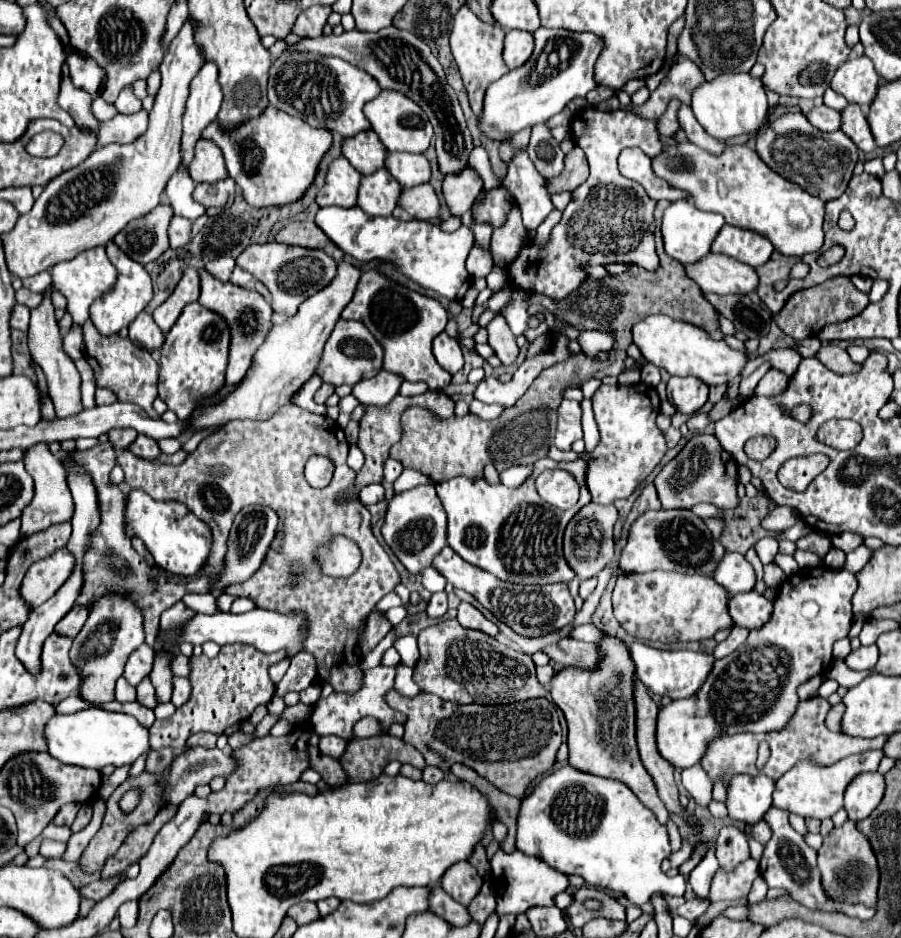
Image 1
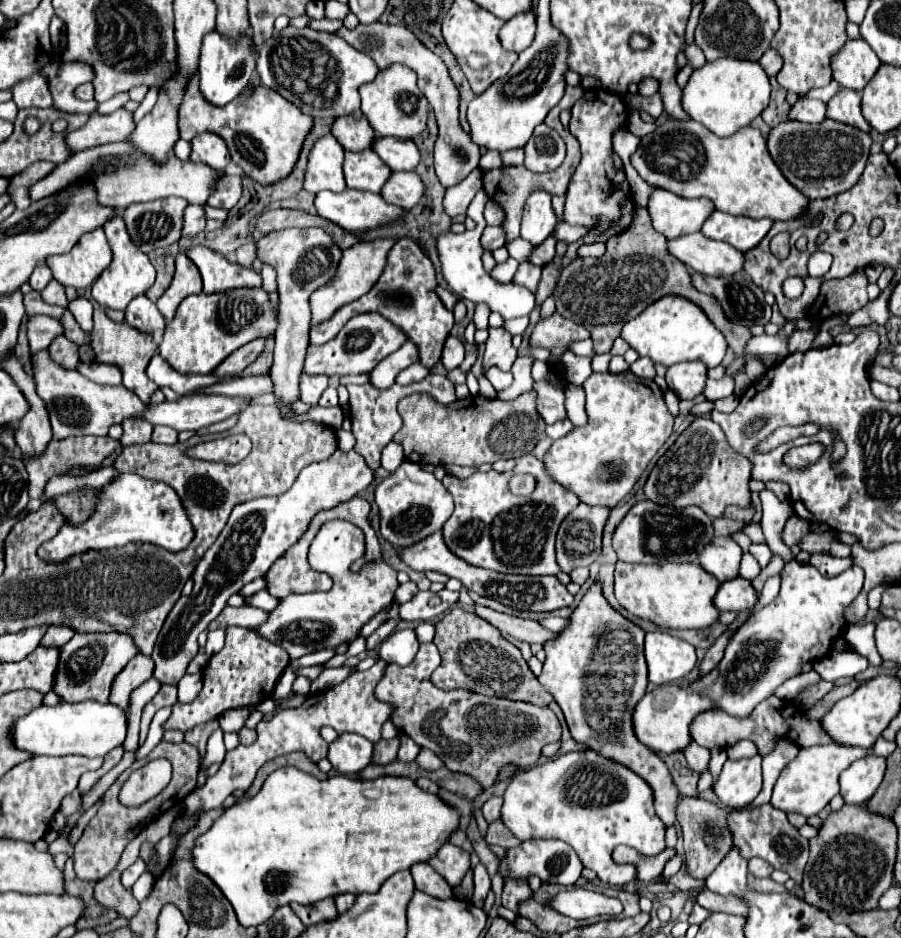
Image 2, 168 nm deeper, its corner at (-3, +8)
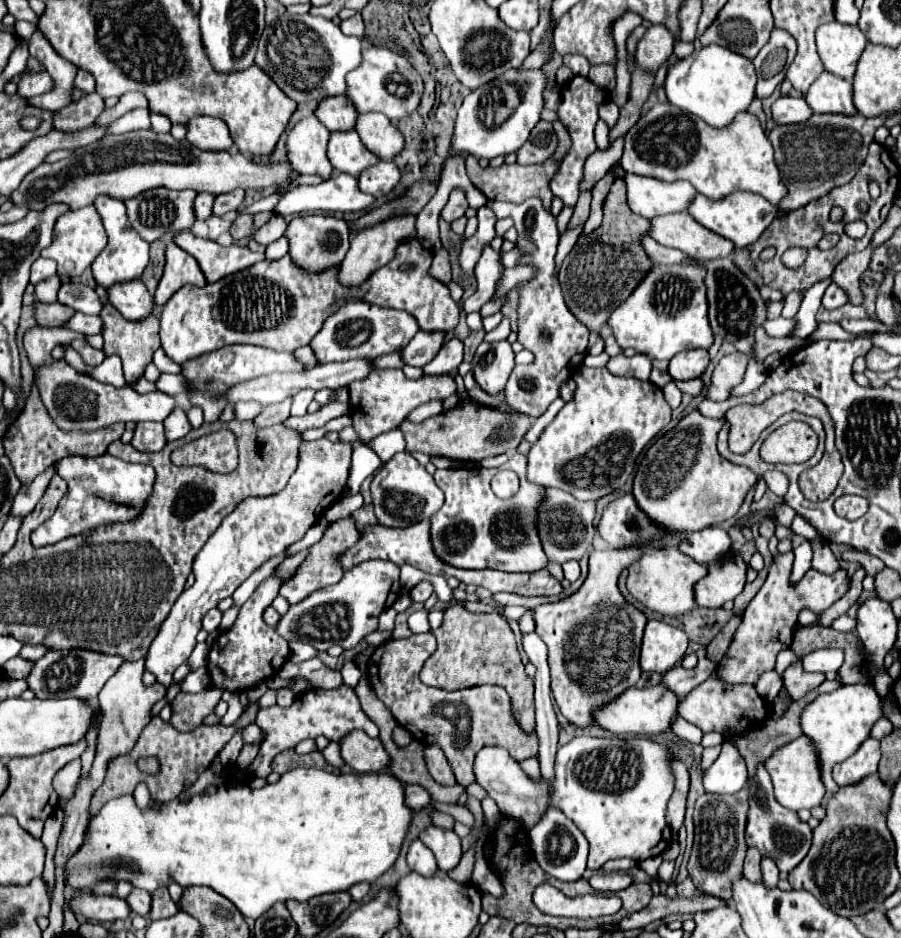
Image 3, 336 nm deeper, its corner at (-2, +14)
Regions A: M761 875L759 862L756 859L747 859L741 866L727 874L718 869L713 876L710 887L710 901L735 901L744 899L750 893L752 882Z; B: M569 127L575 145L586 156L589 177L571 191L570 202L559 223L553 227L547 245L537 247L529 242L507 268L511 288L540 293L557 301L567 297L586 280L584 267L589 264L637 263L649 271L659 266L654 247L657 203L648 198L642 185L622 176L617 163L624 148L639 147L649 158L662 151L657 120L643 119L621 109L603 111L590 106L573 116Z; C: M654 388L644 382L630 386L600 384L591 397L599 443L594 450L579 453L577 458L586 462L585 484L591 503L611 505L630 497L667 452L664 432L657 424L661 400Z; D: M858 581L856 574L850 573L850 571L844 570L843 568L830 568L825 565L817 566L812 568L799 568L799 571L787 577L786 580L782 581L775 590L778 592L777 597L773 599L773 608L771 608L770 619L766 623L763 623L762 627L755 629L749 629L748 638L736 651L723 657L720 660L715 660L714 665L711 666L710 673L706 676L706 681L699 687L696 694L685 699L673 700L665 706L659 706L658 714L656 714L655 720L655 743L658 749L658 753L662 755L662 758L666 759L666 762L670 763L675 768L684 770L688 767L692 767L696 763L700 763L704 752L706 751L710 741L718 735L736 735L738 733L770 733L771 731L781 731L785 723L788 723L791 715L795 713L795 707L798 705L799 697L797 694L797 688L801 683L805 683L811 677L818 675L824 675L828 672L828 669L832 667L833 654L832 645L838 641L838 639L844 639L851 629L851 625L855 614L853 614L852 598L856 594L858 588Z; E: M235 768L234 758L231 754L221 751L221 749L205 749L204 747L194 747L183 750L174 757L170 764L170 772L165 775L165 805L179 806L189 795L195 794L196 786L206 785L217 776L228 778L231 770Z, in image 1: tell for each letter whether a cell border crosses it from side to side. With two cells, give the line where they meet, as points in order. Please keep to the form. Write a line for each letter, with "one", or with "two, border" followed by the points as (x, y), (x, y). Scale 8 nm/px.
A: one
B: one
C: one
D: one
E: one

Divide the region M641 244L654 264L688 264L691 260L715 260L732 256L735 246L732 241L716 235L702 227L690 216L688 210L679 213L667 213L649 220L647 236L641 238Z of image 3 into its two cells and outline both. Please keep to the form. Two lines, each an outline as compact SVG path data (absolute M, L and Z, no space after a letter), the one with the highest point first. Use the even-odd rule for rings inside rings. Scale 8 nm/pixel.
M688 210L667 213L649 220L647 236L660 245L679 249L690 260L715 260L732 256L732 241L702 227L690 216Z
M650 236L641 238L641 244L648 257L652 259L654 264L688 264L691 262L686 253L679 251L679 249L672 249L657 243L655 239Z

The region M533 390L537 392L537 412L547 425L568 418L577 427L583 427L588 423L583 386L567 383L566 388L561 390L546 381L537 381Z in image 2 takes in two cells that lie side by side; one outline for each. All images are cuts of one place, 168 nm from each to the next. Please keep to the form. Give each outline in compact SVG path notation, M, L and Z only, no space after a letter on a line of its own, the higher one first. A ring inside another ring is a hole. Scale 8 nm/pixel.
M537 381L533 385L537 392L537 412L547 425L568 419L565 409L565 392L546 381Z
M566 384L565 409L569 421L577 427L583 427L588 423L586 415L586 394L583 386L577 384Z

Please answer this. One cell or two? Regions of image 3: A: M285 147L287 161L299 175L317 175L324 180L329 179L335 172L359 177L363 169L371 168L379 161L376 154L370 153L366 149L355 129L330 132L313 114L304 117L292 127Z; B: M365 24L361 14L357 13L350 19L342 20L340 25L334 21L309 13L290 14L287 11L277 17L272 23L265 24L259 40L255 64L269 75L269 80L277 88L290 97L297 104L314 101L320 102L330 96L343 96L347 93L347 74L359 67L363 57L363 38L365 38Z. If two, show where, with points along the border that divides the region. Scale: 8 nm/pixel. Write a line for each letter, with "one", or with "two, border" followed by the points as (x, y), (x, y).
A: two, border (330, 132), (327, 138), (326, 155), (331, 167), (335, 171)
B: two, border (339, 25), (339, 28), (346, 34), (358, 36), (361, 39)

